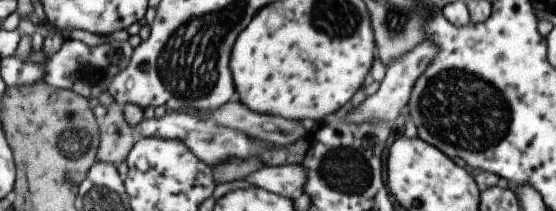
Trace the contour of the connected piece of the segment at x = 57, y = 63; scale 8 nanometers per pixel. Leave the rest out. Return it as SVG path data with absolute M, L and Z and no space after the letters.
M67 38L59 46L57 52L51 56L43 56L41 50L34 51L32 48L29 54L24 58L23 62L31 62L31 64L41 64L43 66L43 81L55 88L67 89L75 80L84 82L89 88L89 94L95 96L101 91L107 90L109 79L115 74L119 74L129 62L132 53L132 46L128 40L116 41L112 40L104 42L96 46L87 46L83 42Z

